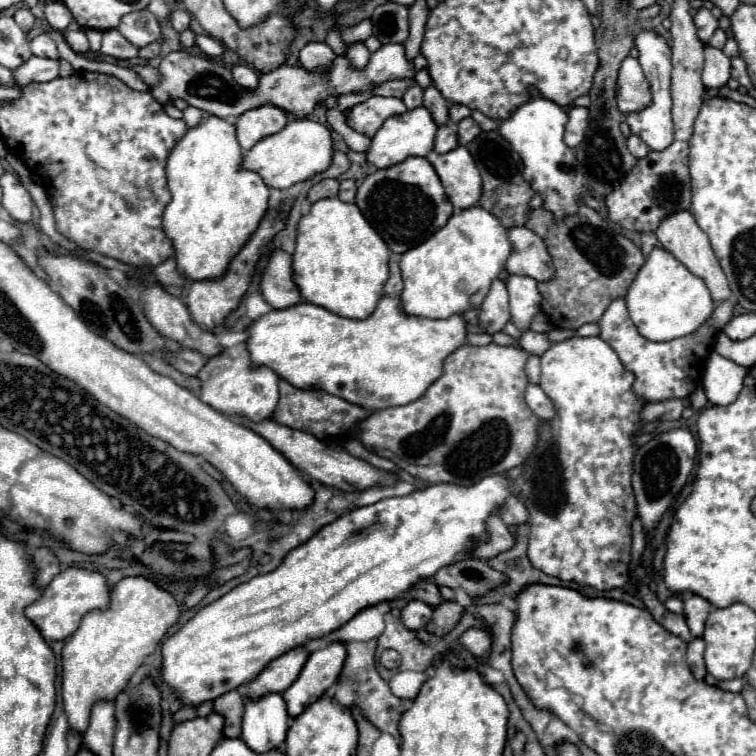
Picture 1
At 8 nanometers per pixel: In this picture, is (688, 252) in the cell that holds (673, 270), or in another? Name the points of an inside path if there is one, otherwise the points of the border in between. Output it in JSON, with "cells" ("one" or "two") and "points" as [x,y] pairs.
{"cells":"two","points":[[661,247],[669,250],[692,274],[704,280],[716,304]]}

